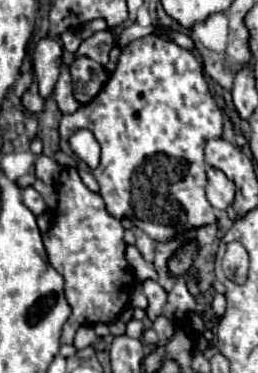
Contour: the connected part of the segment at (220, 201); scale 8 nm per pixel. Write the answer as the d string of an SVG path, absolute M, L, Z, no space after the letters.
M208 167L208 185L206 185L206 197L216 209L226 209L234 201L234 183L218 169Z

